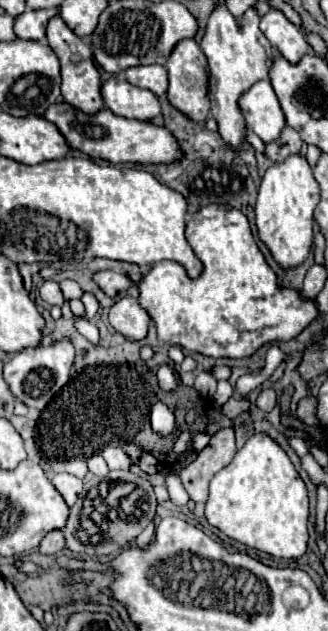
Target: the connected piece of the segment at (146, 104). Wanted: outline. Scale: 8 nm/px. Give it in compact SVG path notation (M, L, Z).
M112 76L102 84L104 104L118 116L152 120L160 114L160 100L154 92L130 84L122 76Z

